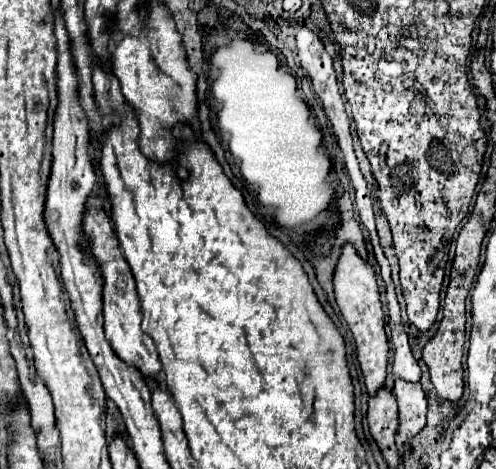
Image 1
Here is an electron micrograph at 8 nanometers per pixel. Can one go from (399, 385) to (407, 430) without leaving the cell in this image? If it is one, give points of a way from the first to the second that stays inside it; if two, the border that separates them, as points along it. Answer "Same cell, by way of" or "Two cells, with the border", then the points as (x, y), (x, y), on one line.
Same cell, by way of (404, 408)

